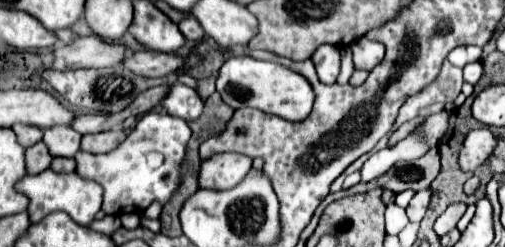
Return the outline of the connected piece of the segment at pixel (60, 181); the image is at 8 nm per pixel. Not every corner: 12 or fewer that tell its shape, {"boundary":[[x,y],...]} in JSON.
{"boundary":[[45,169],[25,175],[31,223],[65,211],[91,225],[101,209],[101,185],[75,173]]}

